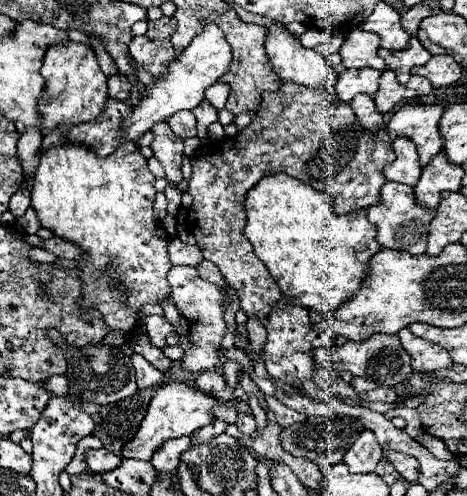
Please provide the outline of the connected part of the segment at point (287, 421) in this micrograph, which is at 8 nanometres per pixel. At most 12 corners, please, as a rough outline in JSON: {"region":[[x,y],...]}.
{"region":[[275,399],[275,417],[281,427],[303,421],[307,415]]}

